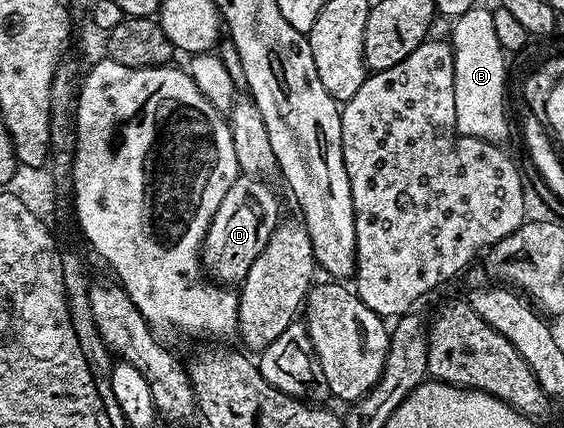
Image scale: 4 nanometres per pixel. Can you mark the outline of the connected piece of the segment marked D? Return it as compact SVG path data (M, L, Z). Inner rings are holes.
M240 175L233 187L225 191L225 199L221 199L221 207L217 207L217 215L209 223L201 250L201 265L210 280L228 287L238 286L269 243L281 215L279 201L267 185L270 184L258 177Z

